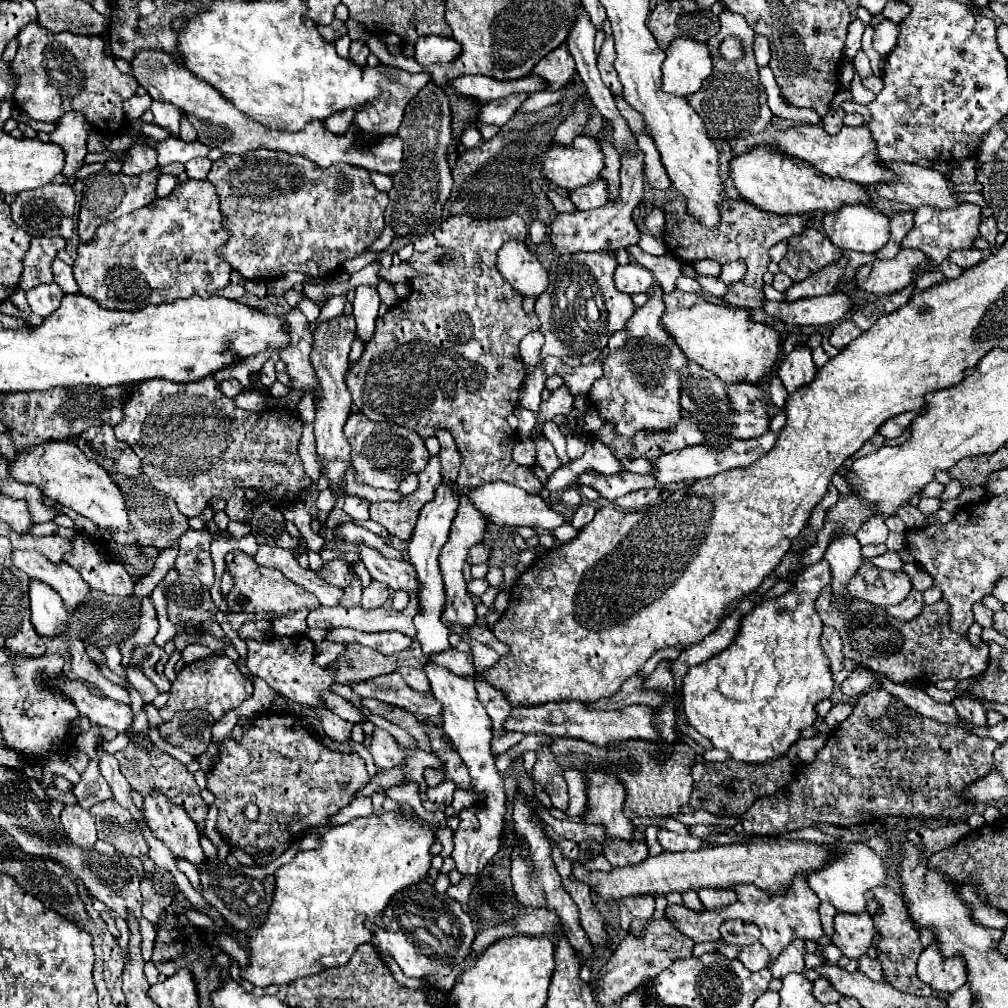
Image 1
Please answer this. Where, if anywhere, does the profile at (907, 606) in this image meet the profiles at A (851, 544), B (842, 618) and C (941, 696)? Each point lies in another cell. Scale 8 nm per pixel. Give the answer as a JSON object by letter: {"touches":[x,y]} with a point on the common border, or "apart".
{"A":"apart","B":{"touches":[902,619]},"C":"apart"}

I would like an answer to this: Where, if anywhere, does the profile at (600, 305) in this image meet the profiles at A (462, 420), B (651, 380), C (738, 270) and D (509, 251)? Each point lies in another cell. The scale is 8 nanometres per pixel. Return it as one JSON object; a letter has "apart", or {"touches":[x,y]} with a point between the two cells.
{"A":{"touches":[539,320]},"B":{"touches":[621,328]},"C":"apart","D":{"touches":[547,283]}}

